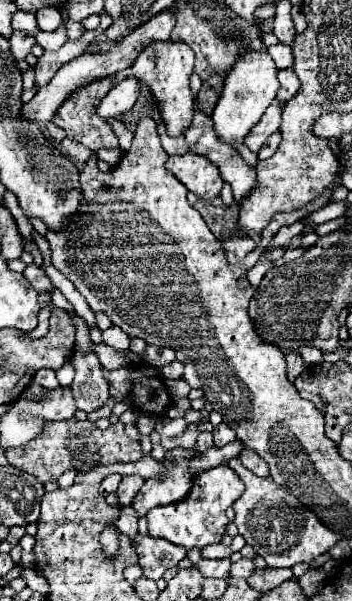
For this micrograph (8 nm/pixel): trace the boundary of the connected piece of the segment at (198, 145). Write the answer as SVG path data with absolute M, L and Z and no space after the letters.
M197 109L191 127L185 131L185 139L193 153L207 157L219 167L223 181L231 185L235 203L241 205L241 201L257 185L257 169L251 167L229 143L225 145L225 141L217 137L211 117L199 113Z

